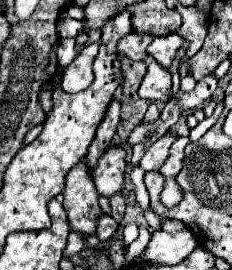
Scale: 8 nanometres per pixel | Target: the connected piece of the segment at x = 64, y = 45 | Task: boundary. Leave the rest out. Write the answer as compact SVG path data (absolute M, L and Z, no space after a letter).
M61 39L57 57L59 57L59 67L65 69L77 57L77 53L75 53L75 39Z

